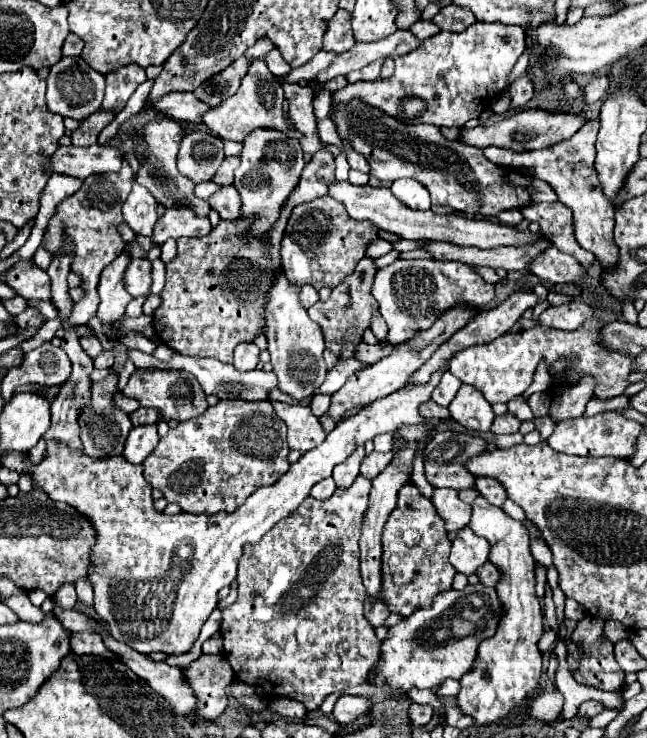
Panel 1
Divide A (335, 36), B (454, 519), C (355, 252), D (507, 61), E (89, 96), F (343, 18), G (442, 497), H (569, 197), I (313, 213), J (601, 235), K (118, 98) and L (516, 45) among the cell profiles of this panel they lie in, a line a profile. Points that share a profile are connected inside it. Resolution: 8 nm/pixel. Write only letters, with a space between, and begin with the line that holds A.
A F
B G
C I
D L
E
H J
K

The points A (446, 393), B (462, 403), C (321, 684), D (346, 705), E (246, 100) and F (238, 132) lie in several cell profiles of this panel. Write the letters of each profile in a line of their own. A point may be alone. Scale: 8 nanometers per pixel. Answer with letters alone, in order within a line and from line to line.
A
B
C
D
E F

